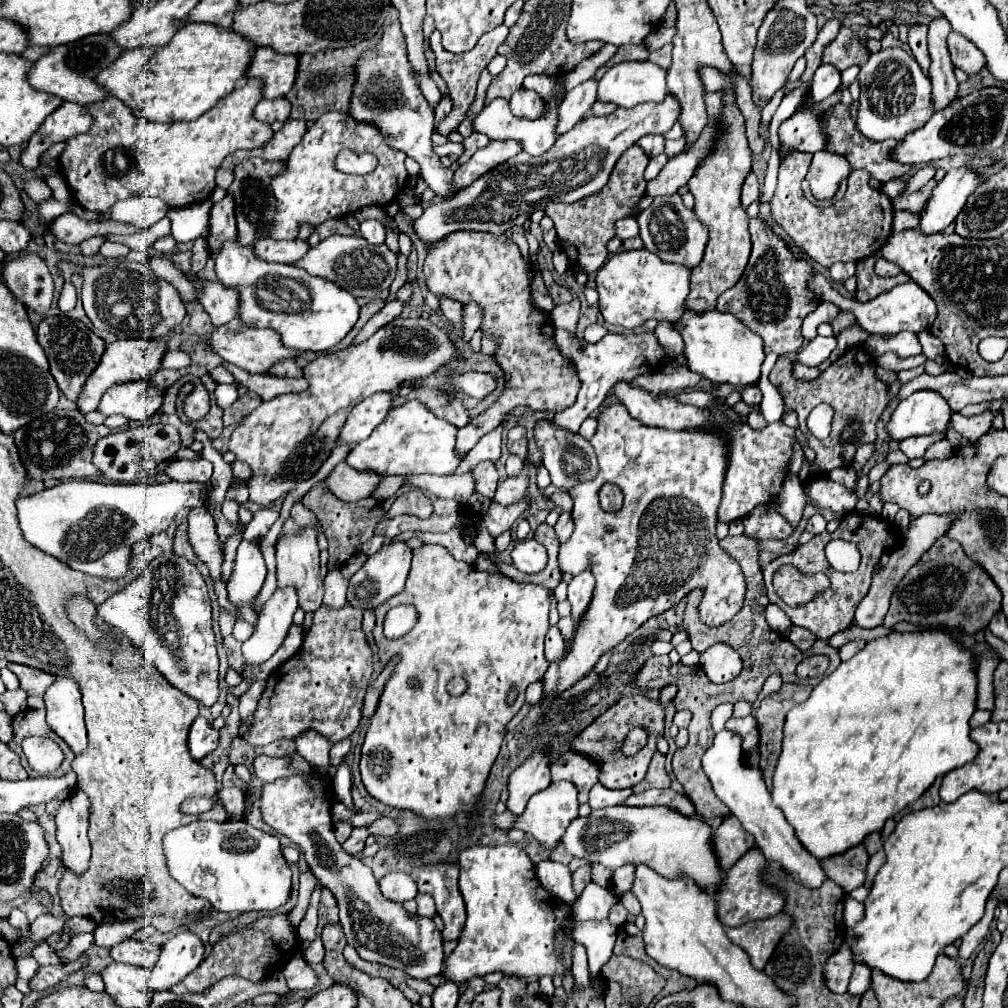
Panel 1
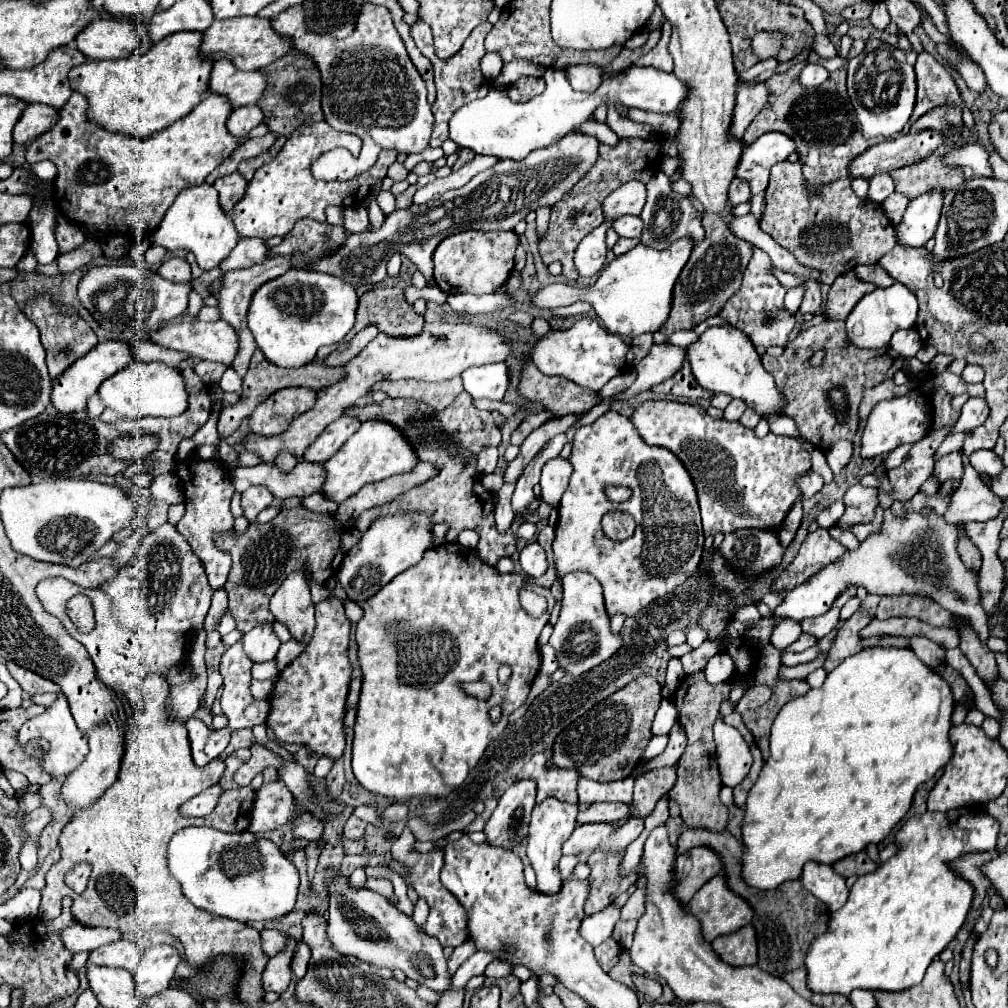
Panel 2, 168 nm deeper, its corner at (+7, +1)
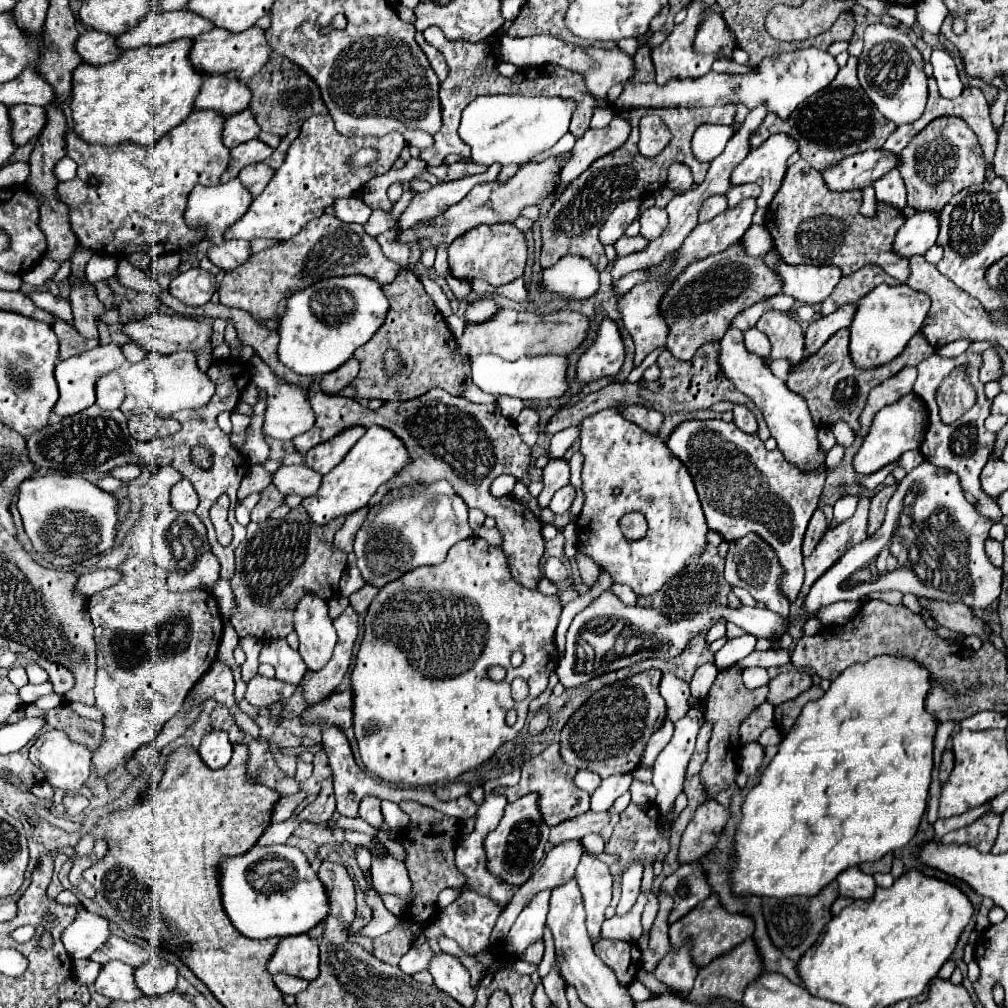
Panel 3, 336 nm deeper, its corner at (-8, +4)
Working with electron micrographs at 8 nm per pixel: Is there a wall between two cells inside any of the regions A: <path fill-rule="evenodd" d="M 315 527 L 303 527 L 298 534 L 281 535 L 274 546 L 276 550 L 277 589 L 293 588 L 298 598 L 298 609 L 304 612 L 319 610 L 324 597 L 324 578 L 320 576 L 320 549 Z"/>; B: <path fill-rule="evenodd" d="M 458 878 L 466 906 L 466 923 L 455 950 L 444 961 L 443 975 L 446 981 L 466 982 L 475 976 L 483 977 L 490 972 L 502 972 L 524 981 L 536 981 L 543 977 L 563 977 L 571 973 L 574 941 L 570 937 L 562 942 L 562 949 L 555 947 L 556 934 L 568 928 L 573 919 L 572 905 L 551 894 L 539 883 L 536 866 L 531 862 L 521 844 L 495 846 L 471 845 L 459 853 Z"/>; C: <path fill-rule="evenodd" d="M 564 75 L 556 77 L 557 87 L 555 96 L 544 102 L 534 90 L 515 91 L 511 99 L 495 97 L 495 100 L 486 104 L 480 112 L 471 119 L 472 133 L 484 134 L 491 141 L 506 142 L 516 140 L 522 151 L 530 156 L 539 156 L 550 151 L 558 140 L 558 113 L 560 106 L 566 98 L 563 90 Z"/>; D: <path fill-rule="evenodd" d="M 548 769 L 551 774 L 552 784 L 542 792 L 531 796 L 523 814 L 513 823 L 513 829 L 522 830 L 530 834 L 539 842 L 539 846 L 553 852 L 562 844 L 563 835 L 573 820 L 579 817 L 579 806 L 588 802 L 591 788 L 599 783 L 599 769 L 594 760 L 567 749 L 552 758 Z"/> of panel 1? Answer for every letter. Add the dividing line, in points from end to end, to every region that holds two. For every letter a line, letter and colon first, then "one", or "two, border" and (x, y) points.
A: one
B: one
C: two, border (510, 99), (509, 107), (516, 115), (529, 116), (531, 118), (543, 109), (544, 102)
D: two, border (552, 783), (558, 780), (570, 781), (576, 787), (577, 800), (580, 803)

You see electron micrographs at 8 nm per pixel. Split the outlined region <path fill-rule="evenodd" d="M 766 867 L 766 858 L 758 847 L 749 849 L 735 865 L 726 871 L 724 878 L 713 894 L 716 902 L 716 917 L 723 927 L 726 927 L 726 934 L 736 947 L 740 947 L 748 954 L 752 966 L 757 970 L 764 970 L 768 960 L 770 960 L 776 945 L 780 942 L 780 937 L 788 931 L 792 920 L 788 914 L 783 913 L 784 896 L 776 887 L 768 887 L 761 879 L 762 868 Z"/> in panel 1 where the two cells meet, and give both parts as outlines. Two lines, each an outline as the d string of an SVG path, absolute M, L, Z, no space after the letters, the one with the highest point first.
M758 847L749 849L735 865L726 871L724 878L713 894L716 902L716 917L723 927L742 927L754 920L779 915L784 908L784 896L776 887L768 887L761 879L762 868L766 867L766 858Z
M781 911L779 915L754 920L742 927L726 928L726 934L736 947L748 954L755 969L764 970L780 937L788 931L791 923L789 915Z

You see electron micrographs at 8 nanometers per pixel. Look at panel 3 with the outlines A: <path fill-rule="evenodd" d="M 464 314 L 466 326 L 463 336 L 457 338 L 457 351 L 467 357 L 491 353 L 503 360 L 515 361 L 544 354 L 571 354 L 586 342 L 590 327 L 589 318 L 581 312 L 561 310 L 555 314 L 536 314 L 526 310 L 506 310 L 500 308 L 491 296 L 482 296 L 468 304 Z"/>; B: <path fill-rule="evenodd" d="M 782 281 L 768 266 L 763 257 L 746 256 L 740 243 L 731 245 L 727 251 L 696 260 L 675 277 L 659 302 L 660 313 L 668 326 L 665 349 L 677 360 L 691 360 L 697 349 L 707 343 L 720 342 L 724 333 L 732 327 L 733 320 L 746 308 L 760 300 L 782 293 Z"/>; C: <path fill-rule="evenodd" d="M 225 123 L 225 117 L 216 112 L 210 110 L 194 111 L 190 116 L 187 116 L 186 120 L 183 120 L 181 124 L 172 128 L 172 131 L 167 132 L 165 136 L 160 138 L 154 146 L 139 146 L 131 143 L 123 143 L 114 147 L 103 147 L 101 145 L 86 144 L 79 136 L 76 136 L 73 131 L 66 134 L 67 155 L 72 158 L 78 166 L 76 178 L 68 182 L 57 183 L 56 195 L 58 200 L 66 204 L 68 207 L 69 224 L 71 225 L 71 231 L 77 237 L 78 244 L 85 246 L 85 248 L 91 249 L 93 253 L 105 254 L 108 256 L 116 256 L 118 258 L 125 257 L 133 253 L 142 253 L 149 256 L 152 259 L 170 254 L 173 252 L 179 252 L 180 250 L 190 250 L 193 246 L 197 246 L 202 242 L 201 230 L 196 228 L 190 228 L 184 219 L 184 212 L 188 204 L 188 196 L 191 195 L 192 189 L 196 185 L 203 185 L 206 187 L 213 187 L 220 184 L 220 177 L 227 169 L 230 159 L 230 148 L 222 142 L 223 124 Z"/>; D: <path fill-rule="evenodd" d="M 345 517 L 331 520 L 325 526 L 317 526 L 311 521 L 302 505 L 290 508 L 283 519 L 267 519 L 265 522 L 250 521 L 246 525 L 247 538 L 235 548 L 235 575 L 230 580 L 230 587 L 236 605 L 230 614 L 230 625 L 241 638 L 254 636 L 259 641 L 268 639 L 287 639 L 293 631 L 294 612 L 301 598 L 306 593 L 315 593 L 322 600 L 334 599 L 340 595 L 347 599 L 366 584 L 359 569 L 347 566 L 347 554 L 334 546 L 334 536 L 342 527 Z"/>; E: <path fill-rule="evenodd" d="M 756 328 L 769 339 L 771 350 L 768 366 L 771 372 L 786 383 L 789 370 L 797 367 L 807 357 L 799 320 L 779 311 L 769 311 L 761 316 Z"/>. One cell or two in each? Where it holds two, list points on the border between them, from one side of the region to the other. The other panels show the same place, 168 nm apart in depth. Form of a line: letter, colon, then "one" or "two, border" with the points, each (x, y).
A: two, border (501, 310), (481, 323), (466, 323)
B: one
C: one
D: two, border (348, 567), (341, 574), (339, 594)
E: two, border (770, 360), (782, 357), (788, 361), (791, 368)

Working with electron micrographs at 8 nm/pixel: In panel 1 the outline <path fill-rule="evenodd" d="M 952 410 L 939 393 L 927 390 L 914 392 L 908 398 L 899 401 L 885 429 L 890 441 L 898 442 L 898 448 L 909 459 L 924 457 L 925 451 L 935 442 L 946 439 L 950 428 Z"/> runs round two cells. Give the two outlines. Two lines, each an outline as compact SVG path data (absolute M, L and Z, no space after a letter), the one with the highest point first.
M920 390L899 401L885 429L890 441L902 442L944 431L950 425L951 415L949 404L939 393Z
M948 425L944 431L905 439L902 442L898 442L898 448L905 456L908 456L909 459L920 456L924 457L925 451L928 450L929 446L935 444L935 442L946 439L947 430L949 430L949 428L950 425Z

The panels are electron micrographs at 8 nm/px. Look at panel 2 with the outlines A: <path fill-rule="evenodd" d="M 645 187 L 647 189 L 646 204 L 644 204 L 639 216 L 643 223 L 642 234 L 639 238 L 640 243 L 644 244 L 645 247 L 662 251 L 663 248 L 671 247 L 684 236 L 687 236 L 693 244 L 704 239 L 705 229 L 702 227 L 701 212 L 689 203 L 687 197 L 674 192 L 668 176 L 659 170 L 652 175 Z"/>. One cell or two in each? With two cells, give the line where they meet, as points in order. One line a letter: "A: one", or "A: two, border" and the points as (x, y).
A: one

